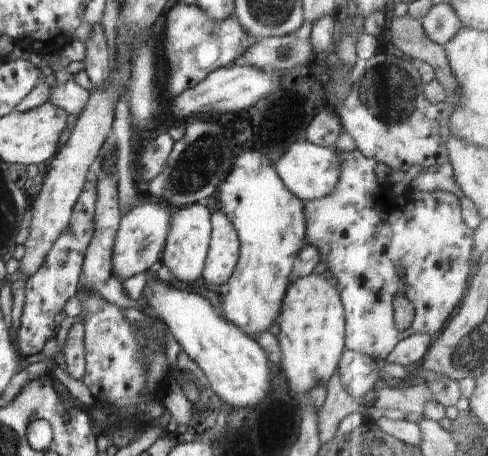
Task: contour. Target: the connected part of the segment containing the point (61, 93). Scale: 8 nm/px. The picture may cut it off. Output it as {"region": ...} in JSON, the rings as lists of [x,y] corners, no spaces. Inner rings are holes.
{"region":[[[69,80],[64,84],[54,83],[50,86],[48,102],[59,106],[68,115],[80,116],[88,98],[90,98],[89,91],[80,87],[75,81]]]}

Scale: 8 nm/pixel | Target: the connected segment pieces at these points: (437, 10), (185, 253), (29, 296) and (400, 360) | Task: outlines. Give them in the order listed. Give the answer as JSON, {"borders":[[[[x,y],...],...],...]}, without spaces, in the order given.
{"borders":[[[[442,1],[430,8],[422,22],[422,28],[426,36],[432,42],[443,46],[446,42],[450,42],[462,27],[460,18],[452,10],[450,2],[446,1]]],[[[200,203],[174,210],[170,218],[170,230],[168,230],[168,238],[166,238],[161,262],[168,266],[170,272],[178,280],[182,280],[186,284],[197,282],[204,272],[204,262],[206,262],[212,232],[210,218],[212,215],[208,207],[202,206]]],[[[92,164],[82,192],[74,204],[68,230],[56,239],[36,274],[25,279],[25,301],[16,340],[16,350],[20,352],[22,358],[43,351],[47,341],[55,338],[57,328],[54,316],[62,312],[66,302],[72,296],[78,294],[84,256],[94,234],[94,206],[96,206],[96,198],[98,198],[96,196],[98,174],[97,167]]],[[[416,333],[401,340],[386,357],[385,362],[396,362],[401,366],[420,364],[434,338],[429,334]]]]}

